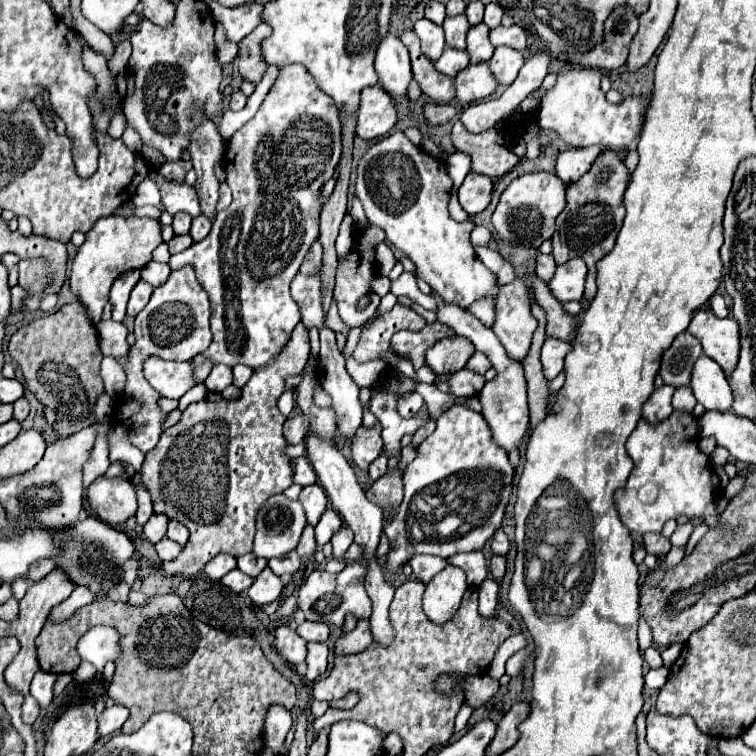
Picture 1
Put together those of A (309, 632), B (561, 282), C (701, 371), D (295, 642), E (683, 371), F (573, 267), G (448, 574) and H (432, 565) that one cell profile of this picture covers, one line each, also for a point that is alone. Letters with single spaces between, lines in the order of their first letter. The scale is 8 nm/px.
A
B F
C
D
E
G
H

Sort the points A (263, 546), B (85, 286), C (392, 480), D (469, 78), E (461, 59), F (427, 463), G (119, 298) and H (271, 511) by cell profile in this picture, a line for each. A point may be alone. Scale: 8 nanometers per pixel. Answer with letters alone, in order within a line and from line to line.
A H
B
C
D
E
F
G

